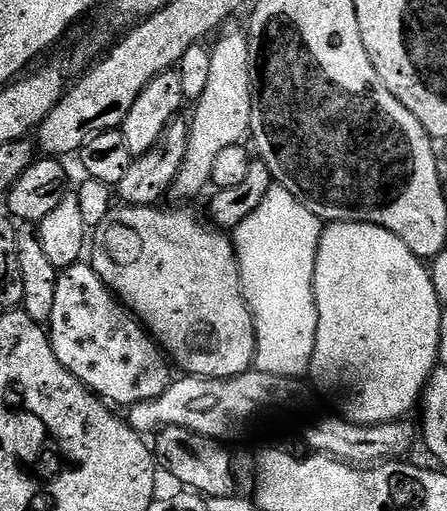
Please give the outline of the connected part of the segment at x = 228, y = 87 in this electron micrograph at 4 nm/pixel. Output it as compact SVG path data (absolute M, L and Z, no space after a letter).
M234 30L231 34L223 33L215 46L212 46L210 55L212 56L212 69L208 72L208 85L204 87L204 96L196 100L198 106L194 110L194 119L189 119L190 136L188 142L188 152L184 156L184 164L180 164L180 172L176 180L170 186L169 197L179 198L179 203L186 204L189 198L194 198L197 194L202 194L208 190L212 180L212 167L218 154L222 150L241 146L247 141L252 124L252 76L250 75L250 39L245 33Z

